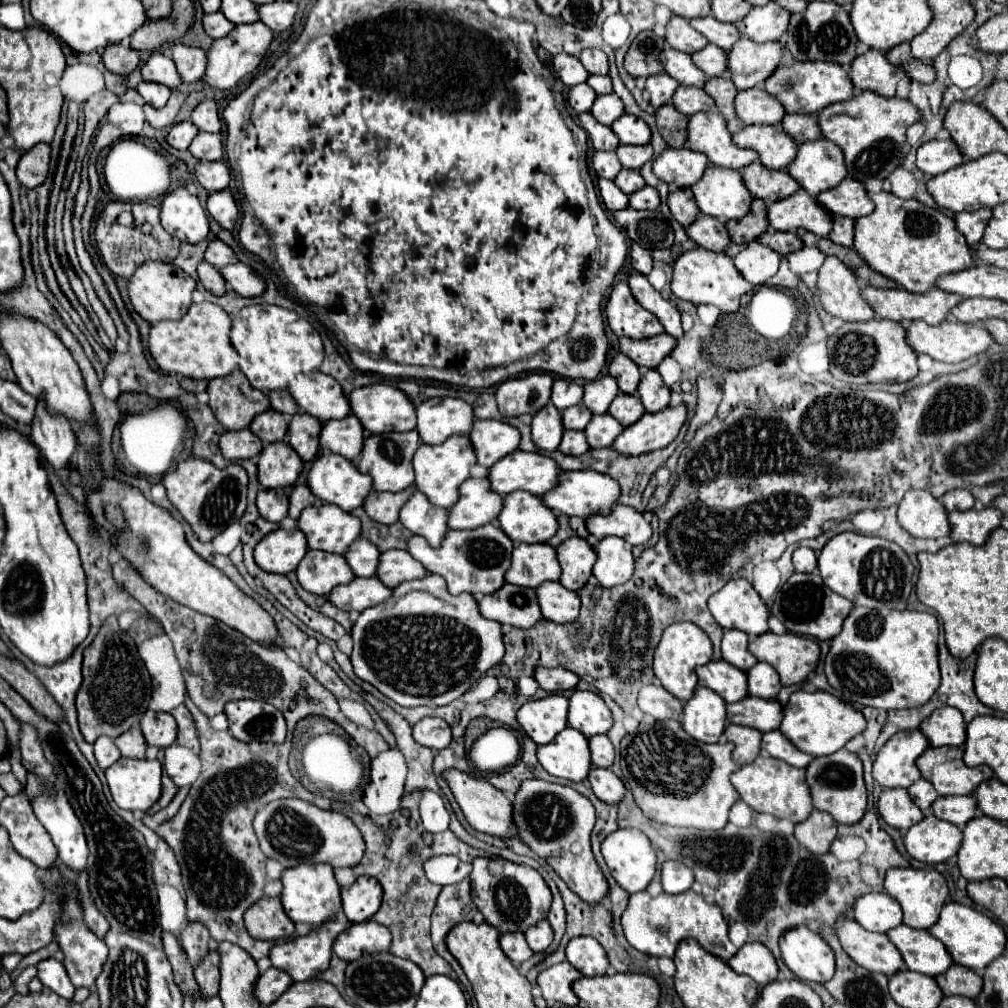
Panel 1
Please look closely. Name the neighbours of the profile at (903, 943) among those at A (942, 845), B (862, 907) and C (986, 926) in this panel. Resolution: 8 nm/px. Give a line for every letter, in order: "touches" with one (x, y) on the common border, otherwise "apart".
A: apart
B: touches (893, 927)
C: touches (942, 943)

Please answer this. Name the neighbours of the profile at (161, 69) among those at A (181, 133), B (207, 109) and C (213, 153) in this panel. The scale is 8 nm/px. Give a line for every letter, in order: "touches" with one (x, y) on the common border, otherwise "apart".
A: apart
B: apart
C: apart

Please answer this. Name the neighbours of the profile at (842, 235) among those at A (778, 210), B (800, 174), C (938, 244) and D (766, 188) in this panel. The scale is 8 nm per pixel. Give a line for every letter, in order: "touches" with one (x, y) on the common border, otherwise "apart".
A: touches (831, 225)
B: apart
C: touches (853, 232)
D: apart

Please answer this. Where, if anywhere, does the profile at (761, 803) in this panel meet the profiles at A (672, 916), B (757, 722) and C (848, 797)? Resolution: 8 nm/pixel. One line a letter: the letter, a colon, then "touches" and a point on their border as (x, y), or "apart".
A: apart
B: apart
C: touches (809, 788)

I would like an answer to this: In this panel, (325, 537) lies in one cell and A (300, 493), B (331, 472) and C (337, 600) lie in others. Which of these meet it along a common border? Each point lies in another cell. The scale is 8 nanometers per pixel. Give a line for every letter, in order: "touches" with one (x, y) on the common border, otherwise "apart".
A: touches (306, 507)
B: touches (335, 506)
C: apart

